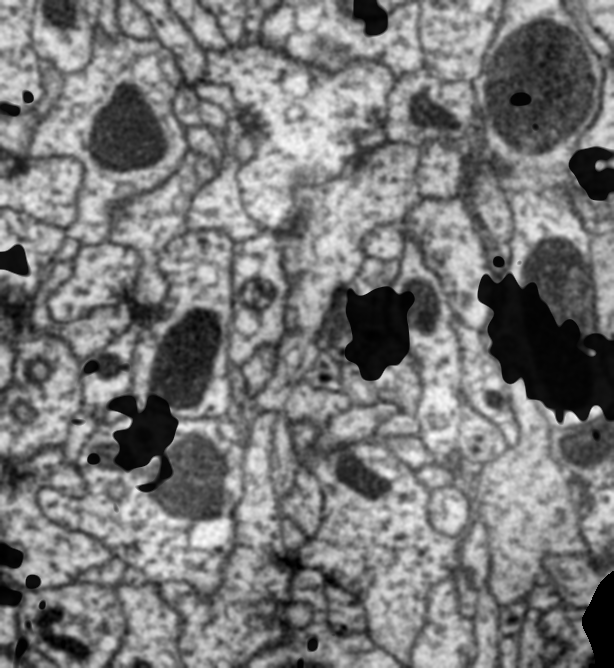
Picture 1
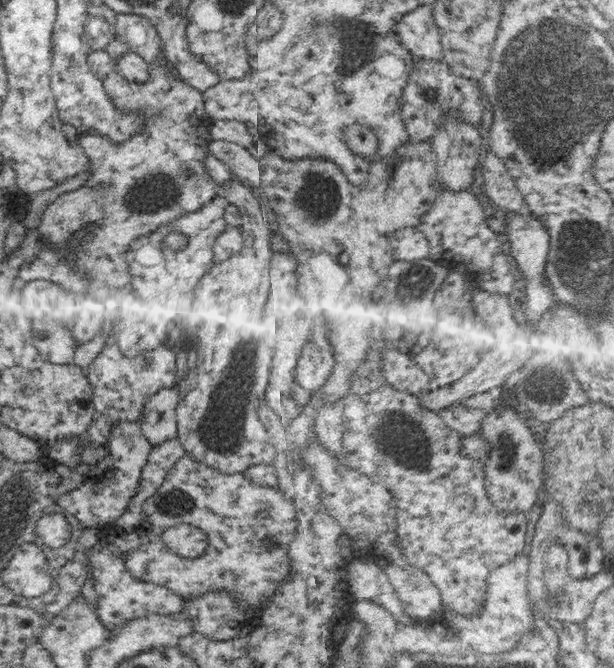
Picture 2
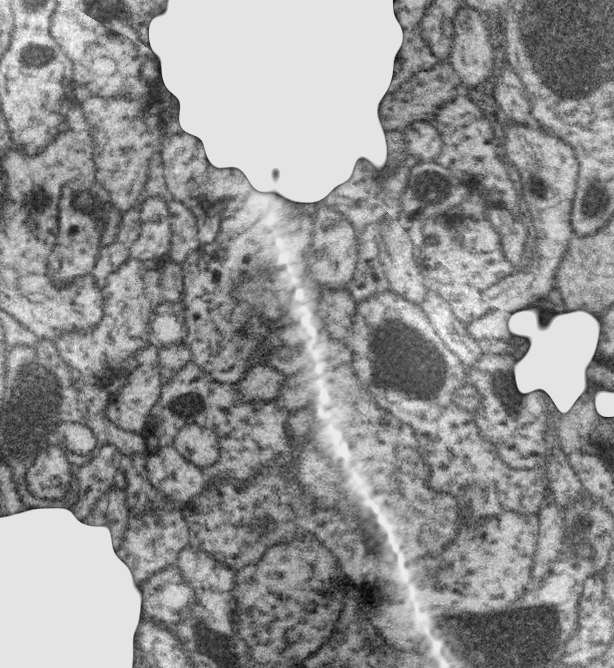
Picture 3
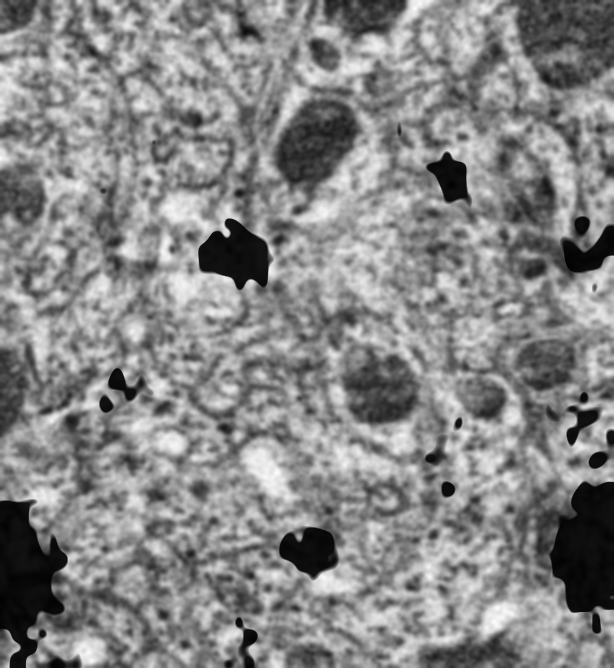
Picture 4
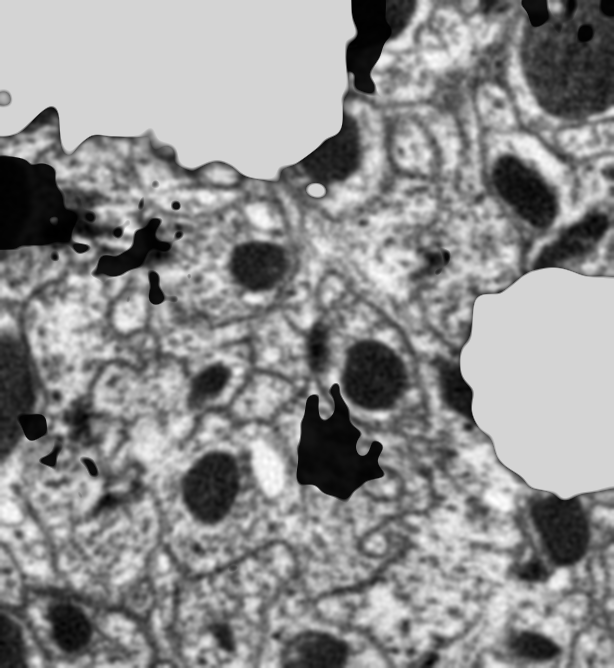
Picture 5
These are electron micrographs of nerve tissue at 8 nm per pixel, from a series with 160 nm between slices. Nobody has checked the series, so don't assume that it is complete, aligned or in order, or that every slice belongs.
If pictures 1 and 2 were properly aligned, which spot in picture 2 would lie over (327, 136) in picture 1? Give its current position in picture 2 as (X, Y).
(342, 145)

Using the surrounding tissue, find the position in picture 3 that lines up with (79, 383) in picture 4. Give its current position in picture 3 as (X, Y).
(117, 368)

